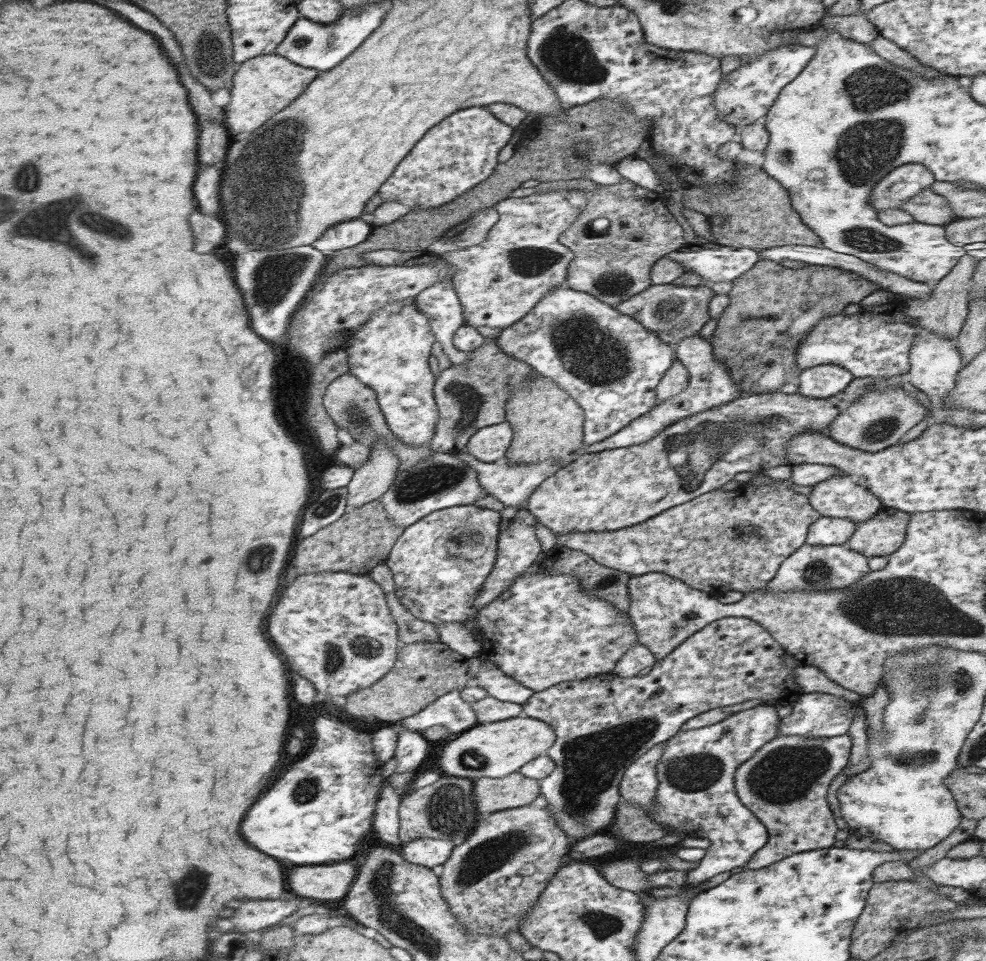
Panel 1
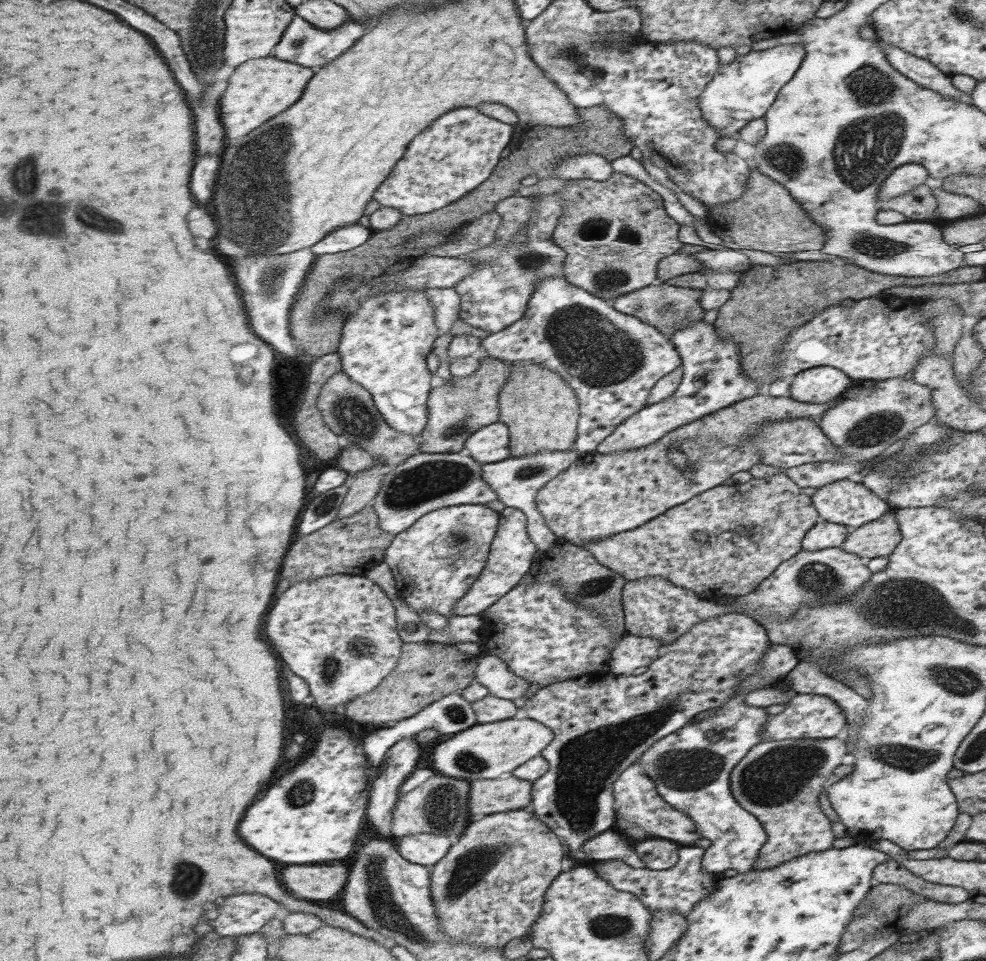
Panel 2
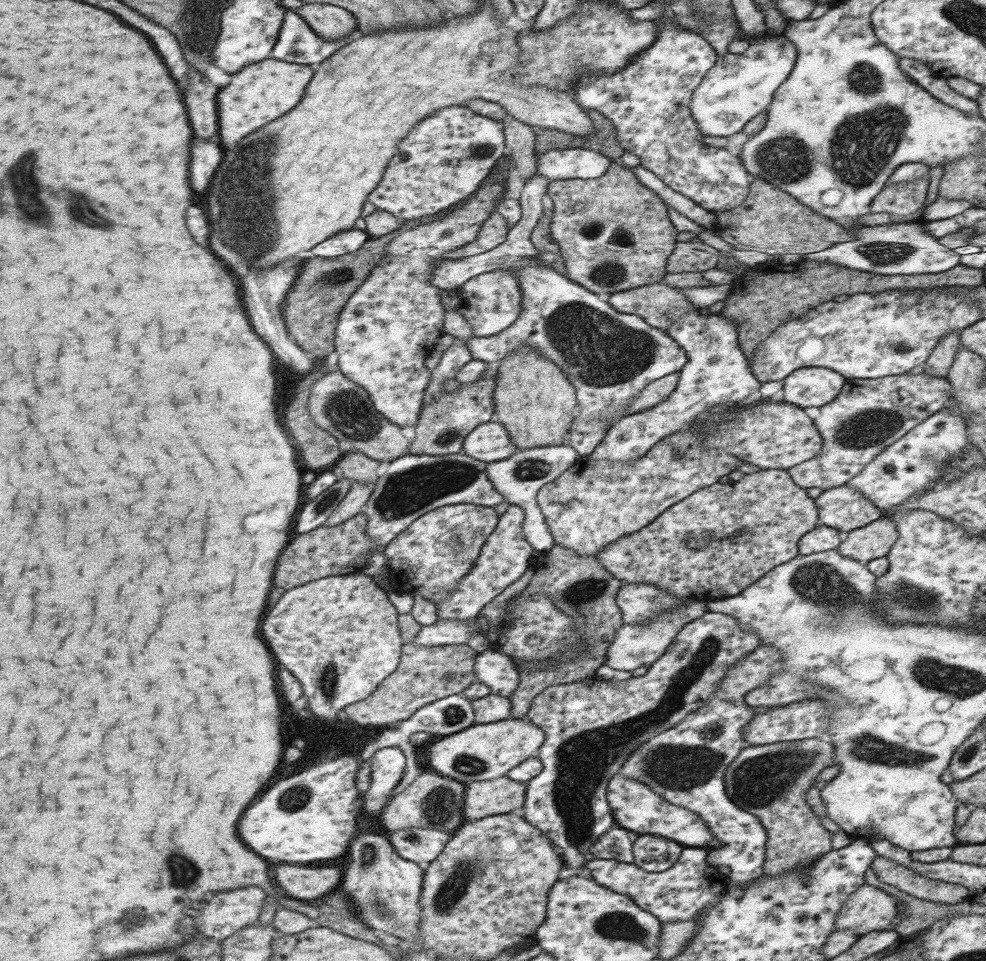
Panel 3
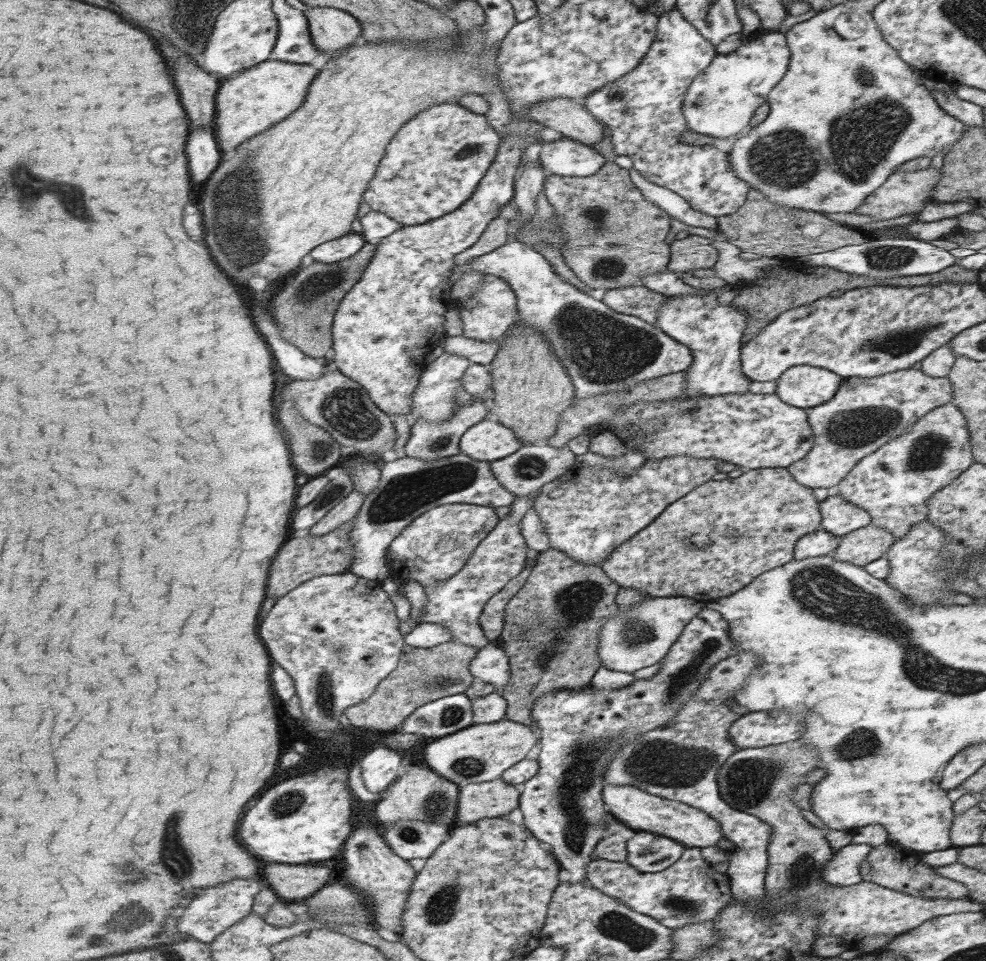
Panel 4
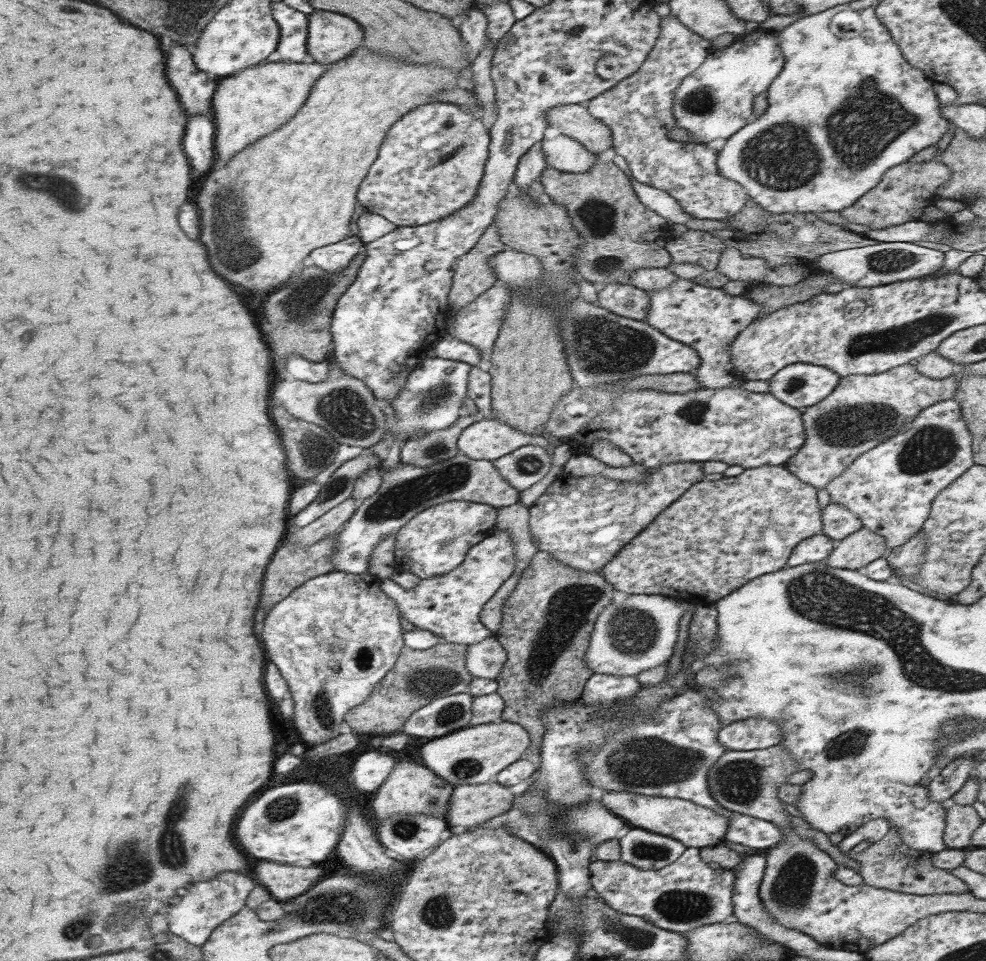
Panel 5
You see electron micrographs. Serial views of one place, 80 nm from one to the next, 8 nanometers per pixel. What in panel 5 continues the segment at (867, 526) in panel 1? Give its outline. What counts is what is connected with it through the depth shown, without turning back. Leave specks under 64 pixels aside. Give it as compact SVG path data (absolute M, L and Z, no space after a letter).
M861 528L837 541L832 553L824 561L829 567L845 567L857 571L884 556L887 553L885 546L885 539L881 535Z

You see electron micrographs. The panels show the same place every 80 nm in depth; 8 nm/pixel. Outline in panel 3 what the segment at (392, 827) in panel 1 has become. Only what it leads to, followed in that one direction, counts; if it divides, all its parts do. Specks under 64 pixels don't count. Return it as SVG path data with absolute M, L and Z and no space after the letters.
M385 747L374 754L371 764L371 784L366 792L365 810L380 819L392 799L393 790L405 774L407 756L399 747Z

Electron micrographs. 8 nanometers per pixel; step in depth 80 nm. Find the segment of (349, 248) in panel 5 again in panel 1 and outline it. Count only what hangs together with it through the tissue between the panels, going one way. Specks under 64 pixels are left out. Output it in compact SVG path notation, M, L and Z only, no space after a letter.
M355 219L329 227L312 245L326 255L365 242L372 235L374 225Z

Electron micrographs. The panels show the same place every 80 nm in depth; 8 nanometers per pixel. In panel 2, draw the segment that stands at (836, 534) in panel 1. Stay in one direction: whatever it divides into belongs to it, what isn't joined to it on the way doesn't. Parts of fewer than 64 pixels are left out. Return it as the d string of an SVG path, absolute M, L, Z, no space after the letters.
M821 521L813 525L804 537L803 547L809 552L839 547L848 536L849 527L834 522Z

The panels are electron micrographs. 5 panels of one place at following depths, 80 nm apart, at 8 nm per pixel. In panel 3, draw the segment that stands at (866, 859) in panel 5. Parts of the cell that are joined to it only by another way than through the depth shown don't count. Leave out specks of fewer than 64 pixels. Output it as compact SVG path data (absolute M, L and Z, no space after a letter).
M880 855L874 858L870 867L879 882L895 886L914 898L942 904L958 904L967 897L964 886L925 878Z

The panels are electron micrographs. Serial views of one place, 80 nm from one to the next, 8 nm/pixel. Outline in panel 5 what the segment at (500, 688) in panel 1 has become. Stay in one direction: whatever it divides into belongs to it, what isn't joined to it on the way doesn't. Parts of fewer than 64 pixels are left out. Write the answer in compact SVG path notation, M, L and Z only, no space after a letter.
M494 636L466 645L467 671L473 677L496 681L505 661L505 649Z

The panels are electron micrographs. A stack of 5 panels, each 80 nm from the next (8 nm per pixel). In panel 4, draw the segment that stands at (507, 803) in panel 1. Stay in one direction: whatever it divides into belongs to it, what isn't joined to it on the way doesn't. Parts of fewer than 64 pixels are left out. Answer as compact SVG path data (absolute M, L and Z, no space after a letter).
M499 778L495 781L476 782L460 788L461 802L456 804L453 826L473 824L481 818L502 817L520 802L520 793Z

